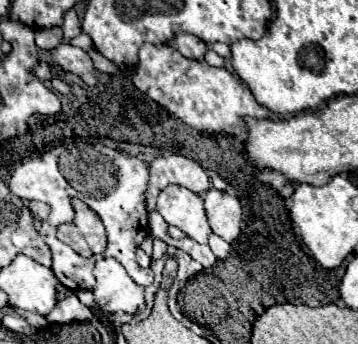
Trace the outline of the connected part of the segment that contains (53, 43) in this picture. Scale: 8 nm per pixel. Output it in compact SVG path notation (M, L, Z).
M52 27L52 29L40 29L36 31L36 45L44 51L52 51L62 43L62 29Z

